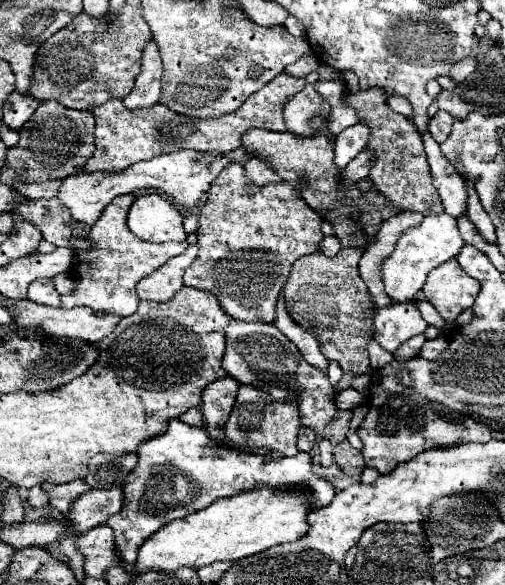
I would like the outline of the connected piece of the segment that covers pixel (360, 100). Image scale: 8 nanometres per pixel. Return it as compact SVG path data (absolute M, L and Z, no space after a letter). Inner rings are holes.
M368 89L350 93L346 91L344 101L352 105L360 117L372 131L368 147L376 151L376 165L372 167L370 181L374 181L376 189L388 197L388 201L402 211L418 211L422 215L438 215L444 211L440 195L432 185L430 165L426 161L424 145L418 129L410 119L400 113L394 113L386 105L386 93L382 89Z

